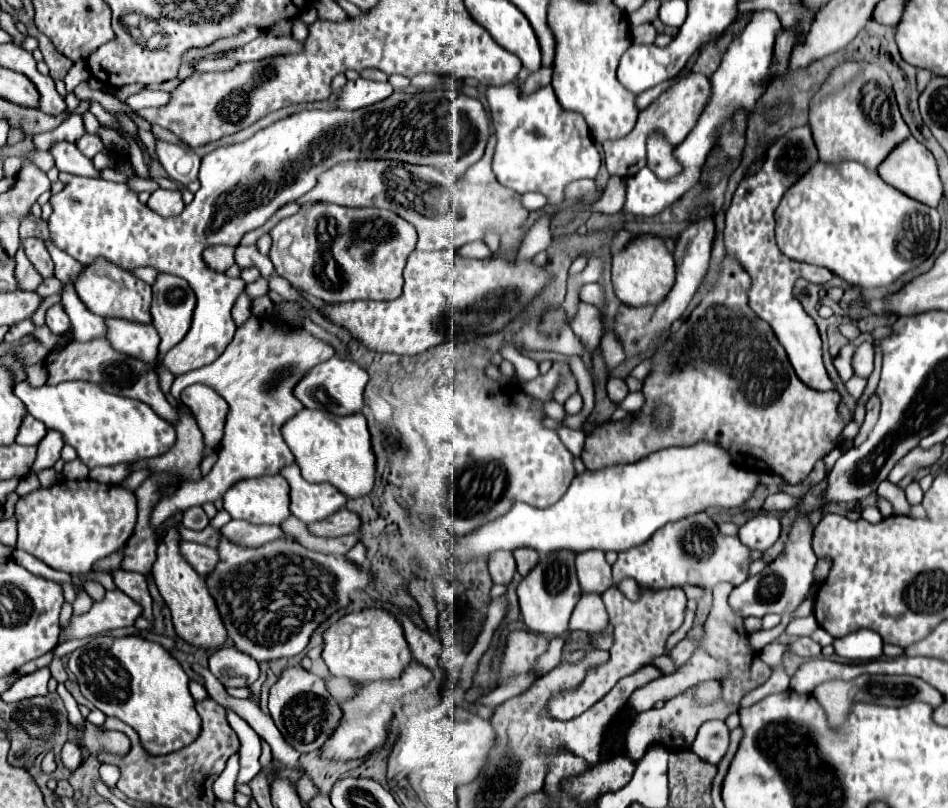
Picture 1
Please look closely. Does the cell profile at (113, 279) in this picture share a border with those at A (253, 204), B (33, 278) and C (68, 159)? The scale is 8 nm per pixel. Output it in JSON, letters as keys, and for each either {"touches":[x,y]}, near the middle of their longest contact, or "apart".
{"A":{"touches":[111,263]},"B":"apart","C":"apart"}

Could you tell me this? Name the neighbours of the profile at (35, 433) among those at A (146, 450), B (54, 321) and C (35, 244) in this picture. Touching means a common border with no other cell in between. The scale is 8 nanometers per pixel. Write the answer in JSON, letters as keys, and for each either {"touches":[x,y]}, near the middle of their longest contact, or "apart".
{"A":{"touches":[38,419]},"B":"apart","C":"apart"}

